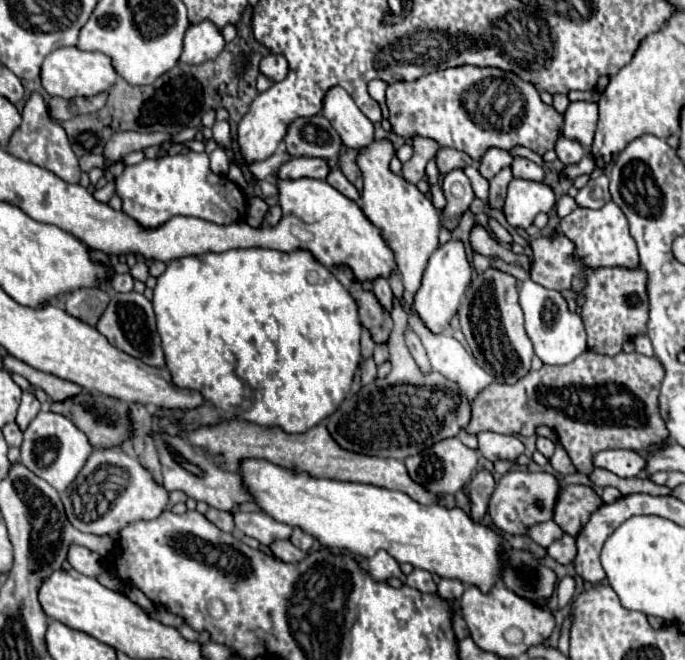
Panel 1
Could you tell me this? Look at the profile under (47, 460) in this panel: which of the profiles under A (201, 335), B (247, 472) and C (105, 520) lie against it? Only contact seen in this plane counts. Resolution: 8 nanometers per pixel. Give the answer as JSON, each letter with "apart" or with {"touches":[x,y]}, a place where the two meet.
{"A":"apart","B":"apart","C":{"touches":[78,473]}}

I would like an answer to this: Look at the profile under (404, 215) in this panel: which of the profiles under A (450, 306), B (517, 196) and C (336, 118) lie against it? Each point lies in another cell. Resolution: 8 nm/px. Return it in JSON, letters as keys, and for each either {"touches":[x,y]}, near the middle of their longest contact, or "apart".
{"A":{"touches":[422,277]},"B":"apart","C":{"touches":[367,146]}}

